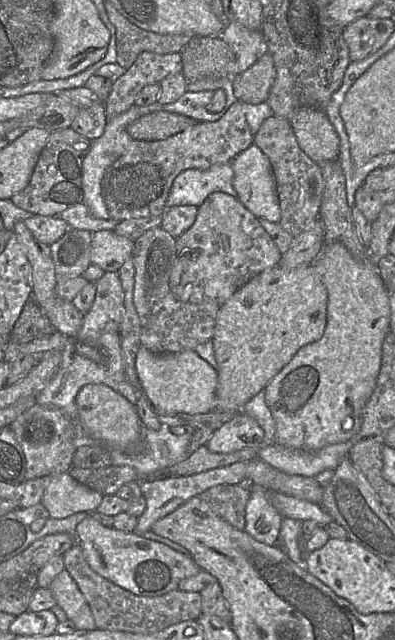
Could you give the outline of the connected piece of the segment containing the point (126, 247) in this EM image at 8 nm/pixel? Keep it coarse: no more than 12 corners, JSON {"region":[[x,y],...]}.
{"region":[[112,230],[92,234],[91,264],[118,272],[134,241]]}

